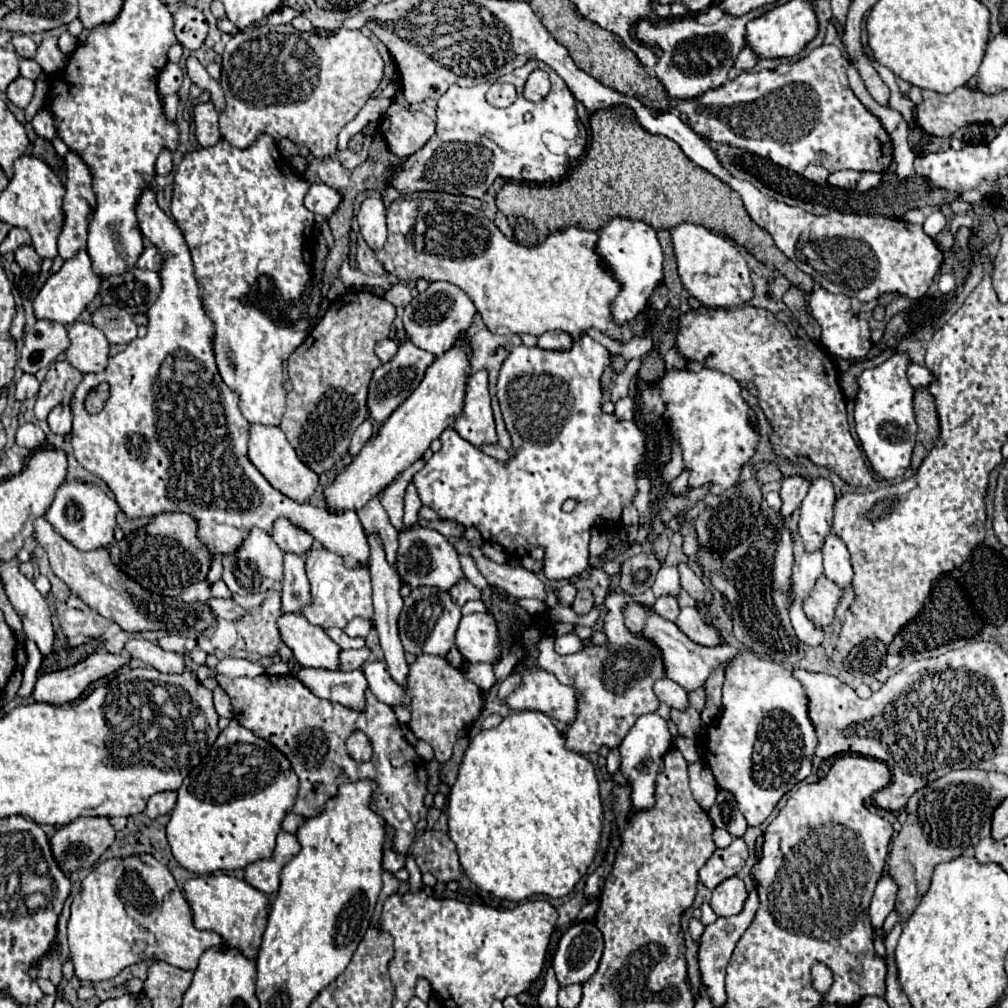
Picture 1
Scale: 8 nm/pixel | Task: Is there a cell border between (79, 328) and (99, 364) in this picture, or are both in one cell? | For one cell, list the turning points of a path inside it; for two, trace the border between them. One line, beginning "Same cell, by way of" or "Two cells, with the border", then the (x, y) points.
Same cell, by way of (90, 330), (95, 358)

